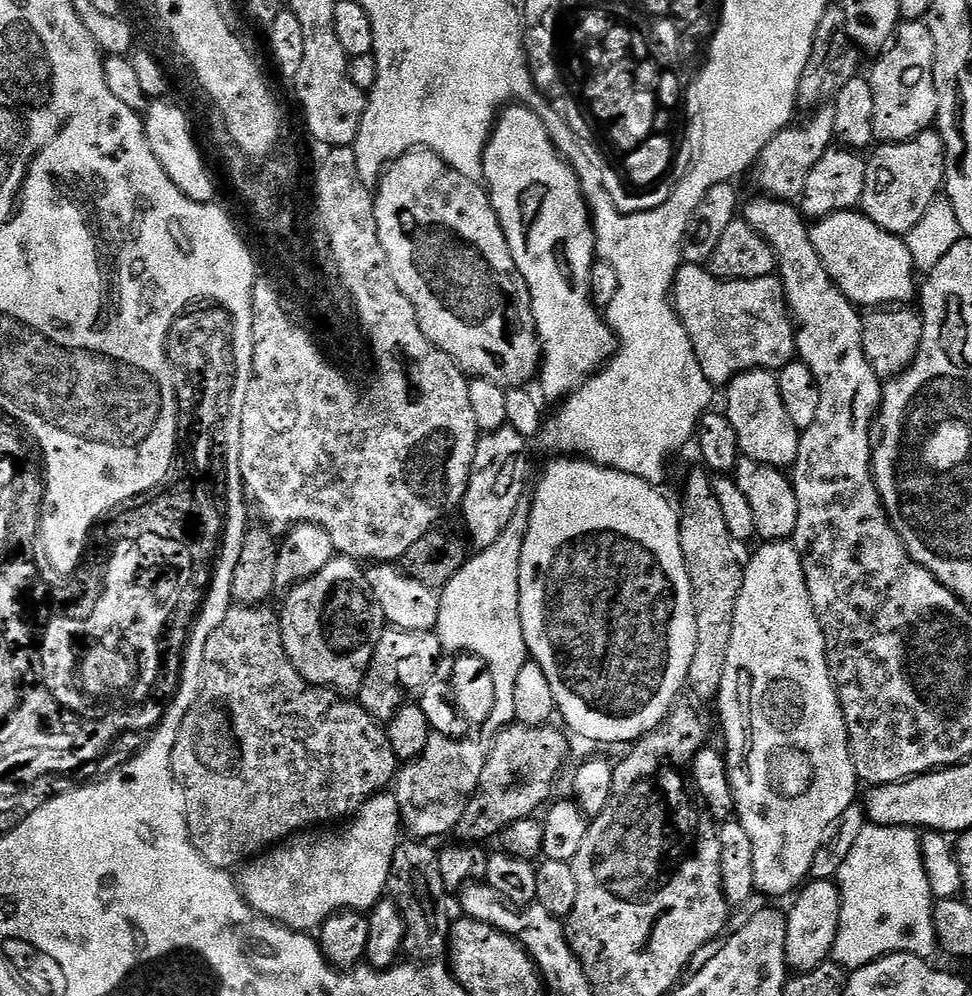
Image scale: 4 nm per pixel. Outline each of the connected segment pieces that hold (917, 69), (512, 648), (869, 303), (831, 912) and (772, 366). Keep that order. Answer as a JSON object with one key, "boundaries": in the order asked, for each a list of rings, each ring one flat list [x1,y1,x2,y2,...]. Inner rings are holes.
{"boundaries":[[[909,20,901,23,895,37,879,53,872,73,867,77,874,90,874,134,881,145,905,144,918,134,929,131,936,124,938,114,938,90,936,89,936,47,934,34,927,23]],[[527,503,520,504,510,526,502,530,502,538,498,538,494,546,477,551,439,593,440,609,434,631,440,638,441,649,445,653,482,658,482,662,490,666,490,674,494,674,494,710,479,729,479,739,488,746,496,743,498,734,516,723,514,682,518,682,518,670,522,670,530,658,522,634,518,590,520,559,528,533,529,511]],[[863,211,836,212,815,221,810,231,822,266,826,266,830,278,850,303,876,310,881,306,907,305,908,299,917,295,918,273,907,243,897,233,882,230]],[[809,879,799,889,798,895,792,902,792,909,787,909,786,912,788,917,786,958,788,959,789,969,793,973,799,974,814,970,818,965,825,963,832,955,832,947,838,938,838,926,842,914,840,885,830,880]],[[681,263,676,269,676,281,672,283,672,296,674,297,674,307,680,316,682,326,686,326,686,334,690,334,690,342,694,346,694,354,702,366,708,381,714,386,727,386,732,383,732,379,741,376,744,372,755,372,757,370,779,370,791,364,796,351,796,329,794,321,788,310,788,300,784,297,784,284,775,275,766,278,754,278,753,280,718,280,704,264]]]}

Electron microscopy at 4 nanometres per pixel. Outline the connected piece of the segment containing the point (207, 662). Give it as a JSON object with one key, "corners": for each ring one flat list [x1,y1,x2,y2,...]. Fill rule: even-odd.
{"corners":[[268,606,229,607,226,618,222,618,220,625,212,631,204,647,200,692,196,696,194,706,190,706,186,718,182,718,182,726,178,730,178,738,172,751,172,772,176,775,176,783,180,785,184,801,187,803,188,833,198,854,202,854,202,858,210,862,210,866,225,870,235,869,290,836,315,829,317,826,331,825,328,824,331,820,343,821,355,816,371,796,381,795,387,789,384,787,387,784,389,787,395,781,397,771,398,761,388,741,385,725,381,721,375,720,355,699,345,698,341,693,333,692,331,688,319,688,317,684,311,684,306,678,302,678,302,674,298,674,284,649,280,618,275,611,271,612]]}

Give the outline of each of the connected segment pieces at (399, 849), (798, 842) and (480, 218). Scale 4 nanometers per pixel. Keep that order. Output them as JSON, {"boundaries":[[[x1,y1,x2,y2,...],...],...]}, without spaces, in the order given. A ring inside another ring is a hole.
{"boundaries":[[[410,838,396,845,386,889,403,916,403,953,414,962,434,962,445,957,452,918,448,916,450,890,442,879,440,855,425,841]],[[764,542,761,548,744,566,742,594,738,594,738,606,734,610,734,634,730,638,730,658,726,662,726,674,722,674,722,686,718,697,720,704,720,720,724,723,724,744,728,747,728,780,732,783,734,799,734,816,739,820,742,830,750,837,754,846,754,882,756,892,765,892,768,896,791,897,809,879,814,862,814,854,818,854,818,846,822,846,826,830,830,830,830,822,842,815,846,806,857,803,856,771,852,761,852,751,848,745,848,731,842,714,840,696,836,692,836,682,832,671,828,669,828,651,824,628,816,617,816,611,810,598,808,580,804,577,802,557,796,553,795,547,788,542]],[[413,150,404,153,397,160,388,165,381,175,375,189,376,217,378,218,378,238,382,242,382,250,386,250,386,258,390,262,390,274,394,274,394,282,398,282,398,290,414,306,418,322,426,334,426,338,434,346,438,346,451,360,455,360,469,377,489,380,505,390,522,388,537,379,542,363,542,349,540,335,536,332,536,323,532,313,532,299,530,290,510,254,510,246,506,242,506,234,498,222,498,214,492,205,492,198,488,195,483,183,466,178,466,174,458,174,444,160,442,156,427,150]]]}

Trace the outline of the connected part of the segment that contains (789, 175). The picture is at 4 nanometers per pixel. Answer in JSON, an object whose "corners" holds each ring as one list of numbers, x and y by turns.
{"corners":[[832,106,821,107,809,115,805,124,783,128,773,136,758,157,760,184,769,197,789,202,799,199,806,186,806,178,821,160,822,155,833,147,836,134,836,110]]}

